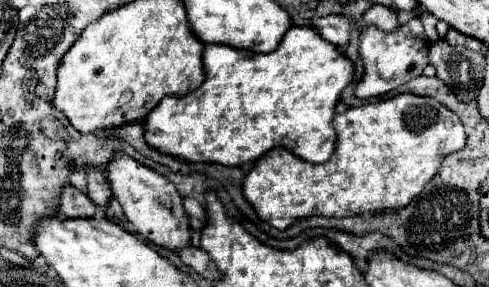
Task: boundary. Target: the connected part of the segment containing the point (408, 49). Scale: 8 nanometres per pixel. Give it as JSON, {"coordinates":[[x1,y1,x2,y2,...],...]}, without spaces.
{"coordinates":[[414,18,402,26,402,30,396,30,396,34,386,34,378,28,366,28,360,34,360,58,364,62,364,76,358,82,354,94,358,98,370,98,370,96,380,96,386,94,400,84,416,78,422,74,424,66,428,64,426,60,426,48,428,48,428,38,424,34,420,18]]}

